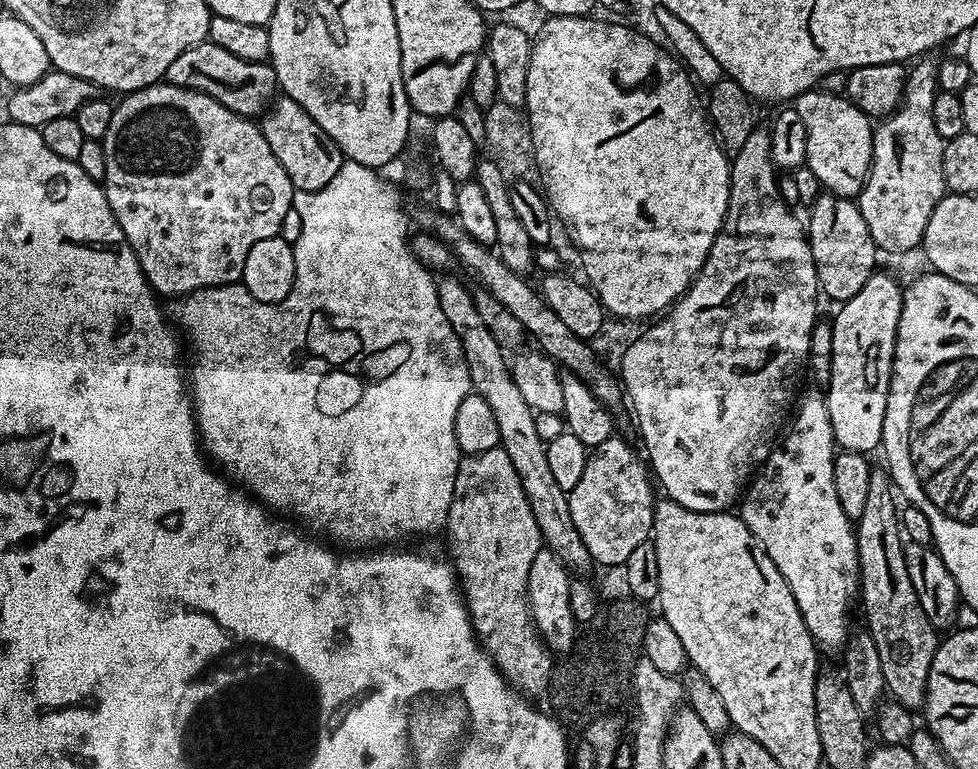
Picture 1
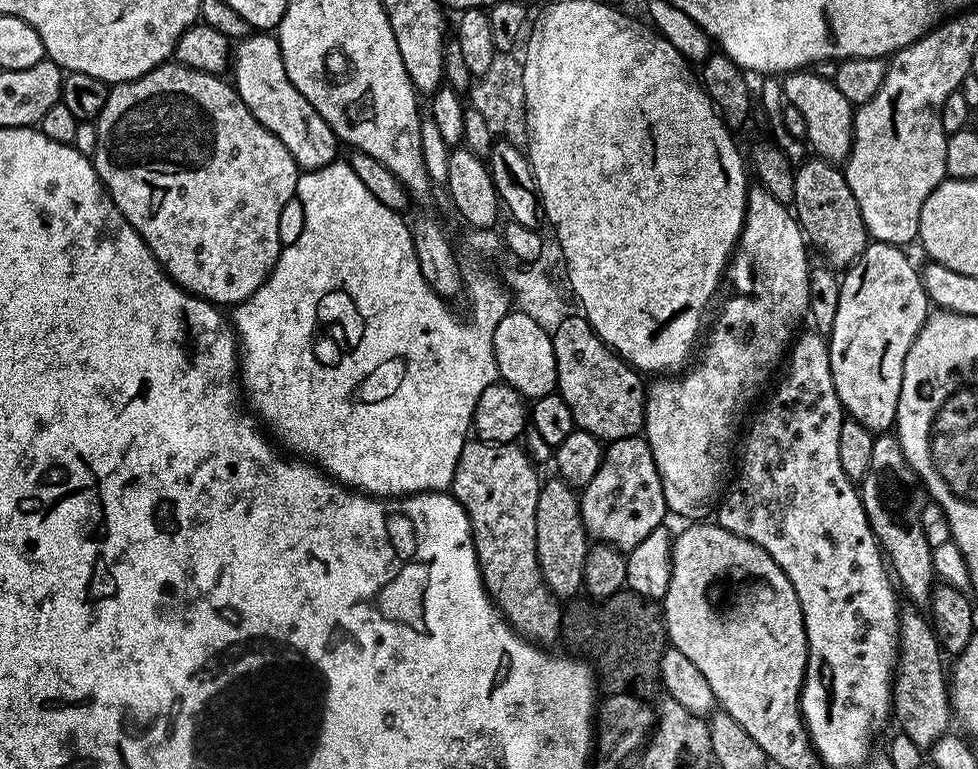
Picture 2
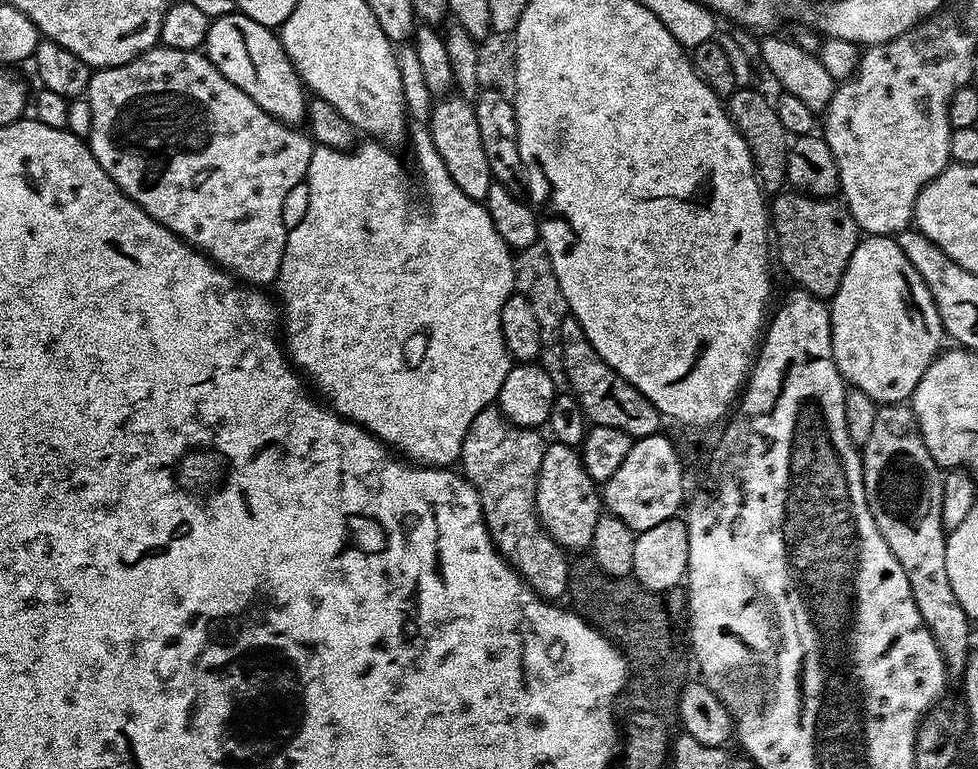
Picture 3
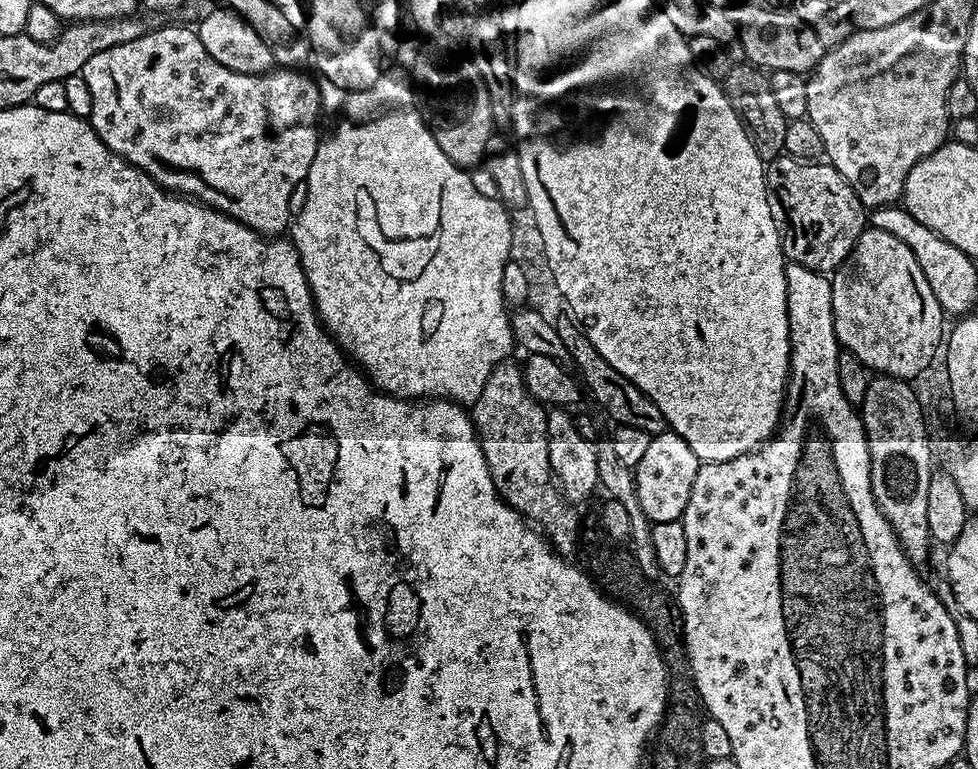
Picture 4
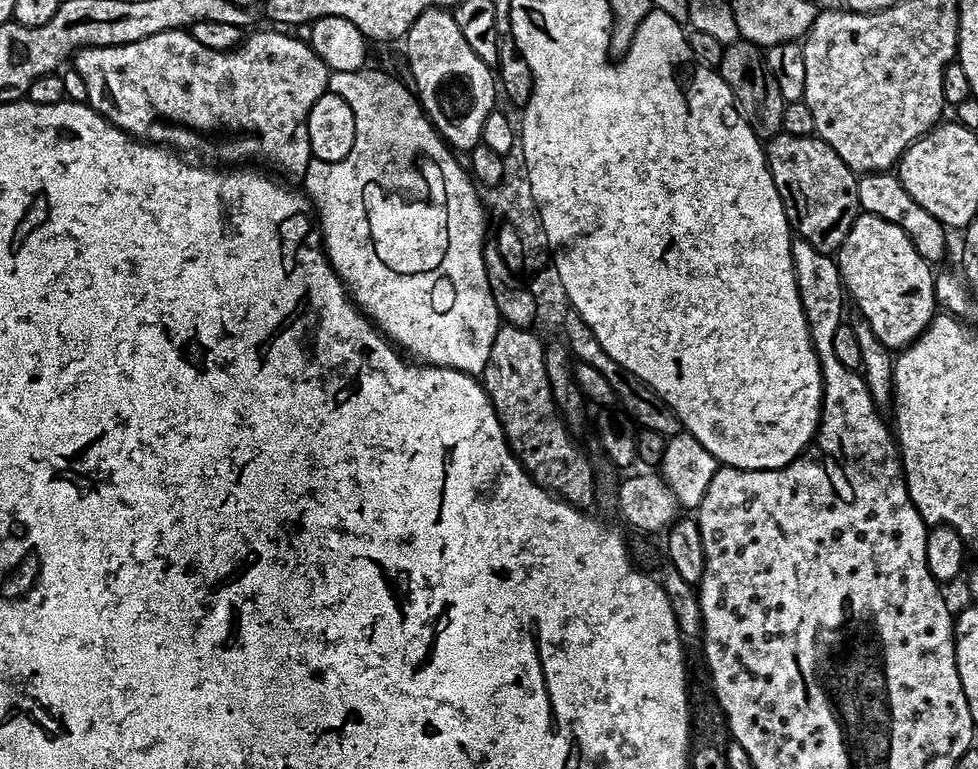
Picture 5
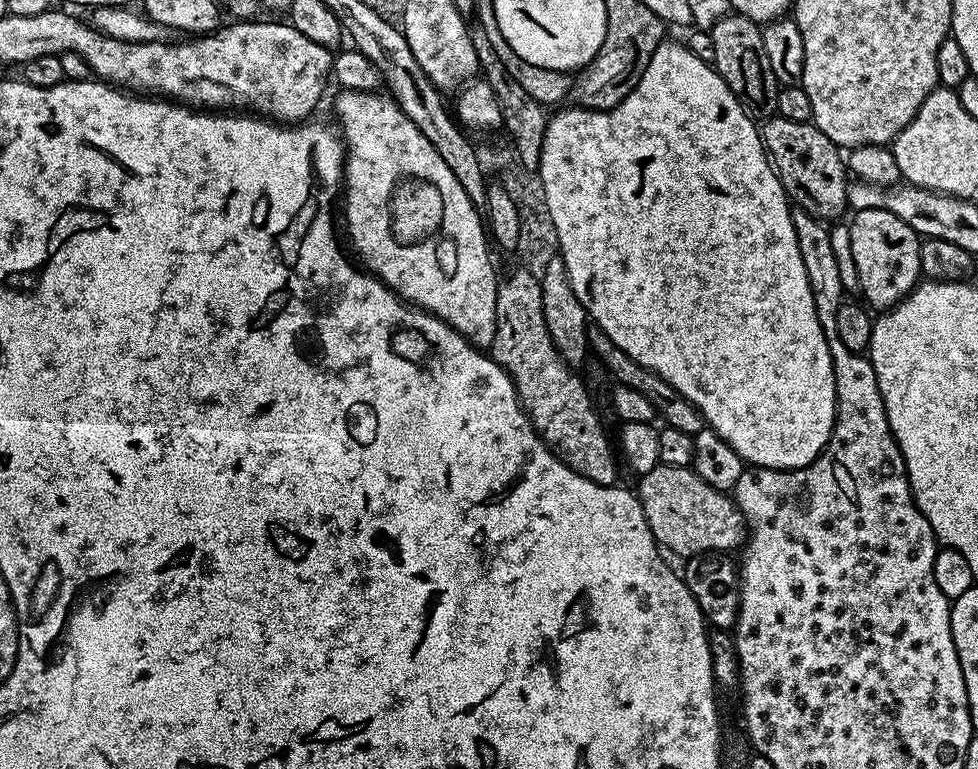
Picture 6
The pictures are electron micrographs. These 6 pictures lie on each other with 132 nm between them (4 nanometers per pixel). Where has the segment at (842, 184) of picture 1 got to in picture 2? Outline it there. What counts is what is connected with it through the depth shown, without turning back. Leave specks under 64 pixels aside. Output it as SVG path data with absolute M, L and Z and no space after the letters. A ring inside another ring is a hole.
M811 70L789 72L783 77L782 83L785 101L797 108L802 118L806 118L806 140L811 151L822 160L847 161L852 149L854 105L842 96L833 81L818 78Z

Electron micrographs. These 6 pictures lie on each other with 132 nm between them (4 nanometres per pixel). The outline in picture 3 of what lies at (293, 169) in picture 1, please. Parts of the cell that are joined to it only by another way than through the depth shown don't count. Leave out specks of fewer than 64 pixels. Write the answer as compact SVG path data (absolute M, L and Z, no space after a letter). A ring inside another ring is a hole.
M237 10L215 17L209 23L202 48L208 61L223 76L230 78L242 94L250 94L250 98L275 120L296 126L307 117L309 97L304 82L289 62L286 50L280 45L280 37L273 29L254 22L254 18Z

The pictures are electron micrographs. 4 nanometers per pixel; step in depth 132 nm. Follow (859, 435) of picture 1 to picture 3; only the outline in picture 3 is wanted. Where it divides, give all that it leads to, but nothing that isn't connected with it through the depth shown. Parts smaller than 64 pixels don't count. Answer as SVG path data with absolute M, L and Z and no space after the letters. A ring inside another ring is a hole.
M865 235L861 239L860 243L856 245L850 262L846 266L846 274L842 274L842 282L838 286L838 290L830 297L830 311L832 313L832 353L834 354L834 362L845 381L851 387L862 390L865 394L870 394L870 398L878 406L882 404L903 404L911 401L912 392L918 386L922 374L926 374L926 370L941 351L942 345L940 345L940 339L945 339L946 333L940 321L936 303L926 286L926 282L922 282L918 270L914 270L914 266L910 266L906 254L902 254L902 250L896 244L893 237Z

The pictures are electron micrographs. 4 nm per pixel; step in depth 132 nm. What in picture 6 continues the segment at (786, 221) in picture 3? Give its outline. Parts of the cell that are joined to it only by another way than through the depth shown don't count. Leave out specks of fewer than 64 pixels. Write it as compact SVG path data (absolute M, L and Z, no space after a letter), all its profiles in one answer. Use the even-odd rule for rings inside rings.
M769 116L759 125L760 140L776 169L776 176L789 201L821 222L832 222L848 208L849 173L841 149L811 122L790 122L790 118Z

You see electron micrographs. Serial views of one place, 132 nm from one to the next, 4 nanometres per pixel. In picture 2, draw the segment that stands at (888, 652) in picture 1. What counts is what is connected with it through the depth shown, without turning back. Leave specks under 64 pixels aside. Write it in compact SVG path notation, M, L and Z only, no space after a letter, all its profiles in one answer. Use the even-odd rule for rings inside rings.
M920 612L900 613L900 647L896 658L896 674L892 682L892 711L894 720L897 720L899 731L914 742L921 750L931 749L938 741L943 738L945 732L949 731L953 723L954 713L952 701L950 699L950 680L946 675L946 664L944 668L945 653L942 651L940 642L936 637L933 625L927 615L923 616Z

